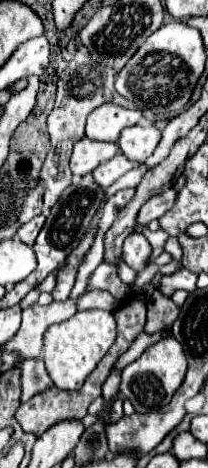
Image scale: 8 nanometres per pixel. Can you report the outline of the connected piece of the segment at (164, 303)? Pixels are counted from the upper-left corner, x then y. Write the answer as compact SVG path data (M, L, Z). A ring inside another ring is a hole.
M155 291L149 305L147 305L147 325L145 331L147 333L155 333L155 331L165 331L173 325L173 321L179 315L179 305L175 305L167 295Z

